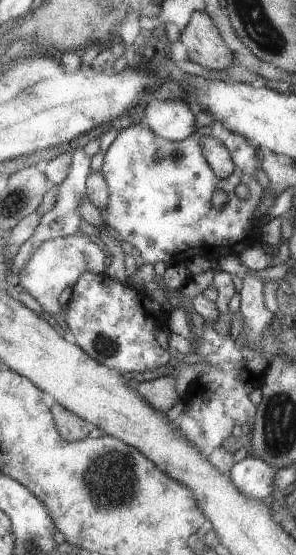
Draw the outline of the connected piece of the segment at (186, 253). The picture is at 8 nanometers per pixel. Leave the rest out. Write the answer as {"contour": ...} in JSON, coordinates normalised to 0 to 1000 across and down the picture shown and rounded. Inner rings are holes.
{"contour":[[[726,218],[720,223],[699,229],[676,229],[662,232],[655,240],[649,240],[635,249],[625,249],[618,254],[564,254],[534,243],[524,243],[510,231],[497,227],[486,220],[473,220],[470,223],[449,223],[449,227],[436,227],[436,231],[422,231],[422,234],[409,234],[402,238],[389,254],[368,263],[368,268],[351,277],[351,292],[345,297],[345,306],[338,308],[355,321],[355,326],[365,333],[365,346],[372,351],[368,366],[361,377],[345,382],[348,395],[361,407],[368,407],[372,414],[382,420],[392,420],[402,431],[422,432],[432,438],[443,438],[453,447],[459,447],[473,456],[476,463],[483,463],[483,476],[517,476],[524,477],[534,472],[561,472],[578,477],[584,472],[601,467],[632,468],[632,465],[652,465],[652,461],[676,459],[693,463],[709,463],[723,470],[736,470],[750,461],[787,459],[807,465],[807,458],[838,445],[848,445],[861,438],[875,438],[875,422],[868,418],[868,409],[875,402],[861,396],[861,377],[872,375],[872,369],[882,364],[885,342],[889,339],[868,330],[868,326],[855,319],[855,312],[865,306],[878,306],[882,285],[868,281],[868,267],[855,265],[848,259],[838,259],[831,250],[821,250],[814,245],[801,241],[780,240],[767,231],[753,229],[750,222]],[[693,247],[723,247],[750,263],[777,276],[791,306],[787,312],[760,323],[736,321],[726,315],[726,310],[713,305],[713,299],[703,295],[703,290],[693,286],[686,279],[682,267],[682,252]],[[807,333],[828,333],[841,344],[848,344],[845,353],[834,357],[807,357],[801,350],[794,350],[794,339]],[[736,342],[757,342],[770,351],[770,362],[760,373],[747,378],[726,378],[716,371],[716,353],[720,348]],[[760,441],[760,447],[750,450],[750,461],[740,458],[726,458],[723,454],[740,447],[740,443]]]}

